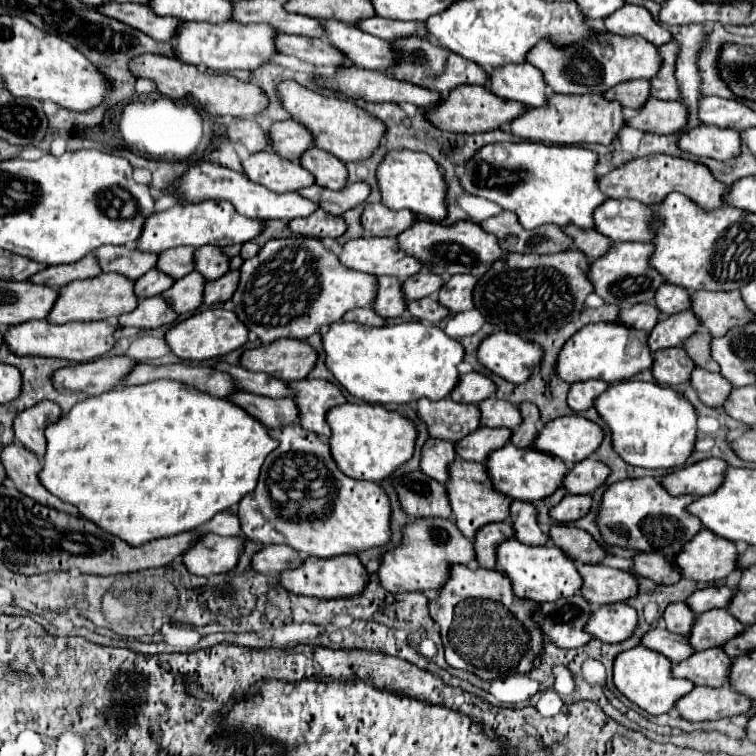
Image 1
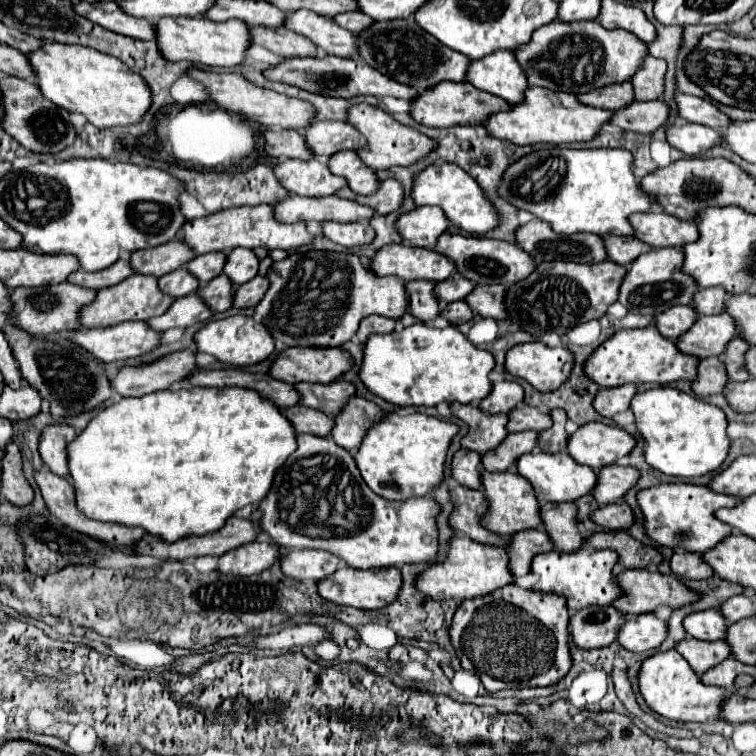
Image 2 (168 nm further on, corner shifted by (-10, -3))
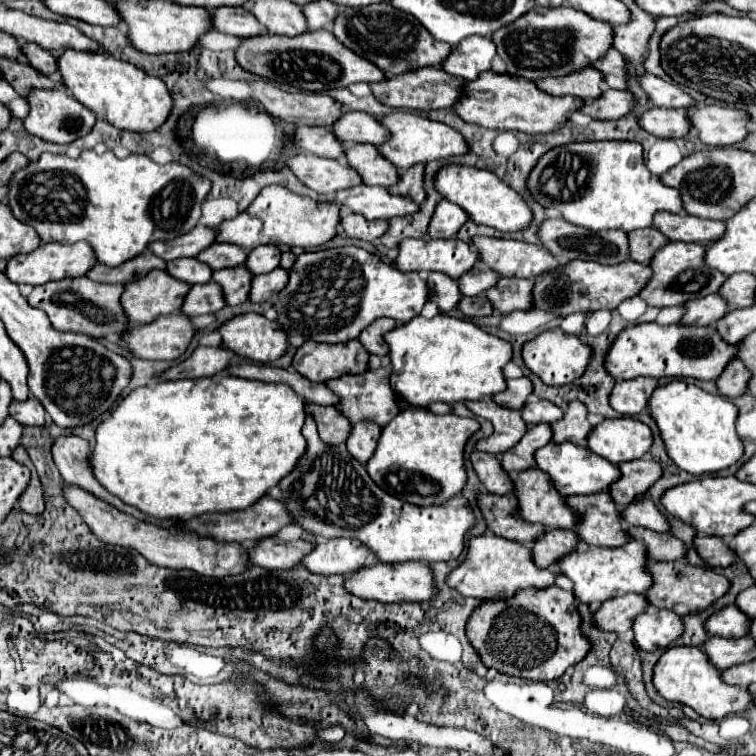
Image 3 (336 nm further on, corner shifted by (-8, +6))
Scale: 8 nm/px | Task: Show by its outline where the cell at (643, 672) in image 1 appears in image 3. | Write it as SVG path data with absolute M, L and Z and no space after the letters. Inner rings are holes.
M670 647L662 653L658 663L654 665L652 683L656 691L670 703L682 703L692 707L706 719L722 719L726 715L734 715L752 705L752 697L746 689L728 685L720 679L720 671L706 659L700 647Z

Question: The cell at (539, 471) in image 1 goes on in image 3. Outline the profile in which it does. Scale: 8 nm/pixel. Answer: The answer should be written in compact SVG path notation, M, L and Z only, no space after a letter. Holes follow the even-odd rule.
M548 443L534 453L534 461L536 461L536 467L550 477L552 487L558 489L558 493L564 497L598 493L602 489L608 489L620 477L620 471L616 465L598 457L586 447L578 447L572 443Z

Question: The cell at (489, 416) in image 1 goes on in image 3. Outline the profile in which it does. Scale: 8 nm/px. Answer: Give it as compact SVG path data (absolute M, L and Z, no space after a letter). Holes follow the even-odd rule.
M528 401L520 411L520 415L526 421L526 425L536 425L536 423L554 423L564 415L564 411L550 401Z

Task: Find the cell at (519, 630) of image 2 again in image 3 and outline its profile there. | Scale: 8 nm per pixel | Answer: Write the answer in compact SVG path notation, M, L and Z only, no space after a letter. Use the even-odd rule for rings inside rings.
M556 585L548 589L524 589L524 593L516 593L516 597L508 599L488 599L472 611L472 617L468 617L466 637L488 669L530 681L554 681L562 677L568 667L582 661L590 649L588 639L580 635L580 615L572 603L574 593Z

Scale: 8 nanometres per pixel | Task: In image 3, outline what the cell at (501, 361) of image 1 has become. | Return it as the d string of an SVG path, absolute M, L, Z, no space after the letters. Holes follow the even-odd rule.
M548 329L524 343L522 359L526 367L534 375L538 375L546 385L568 385L584 373L590 353L590 347L582 343L582 339L578 339L576 335L566 335L562 329Z

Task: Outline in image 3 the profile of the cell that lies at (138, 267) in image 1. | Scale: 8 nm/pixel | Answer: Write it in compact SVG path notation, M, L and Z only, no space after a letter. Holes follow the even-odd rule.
M196 225L196 229L192 229L190 233L184 233L172 241L152 241L152 245L148 245L148 251L152 251L156 257L162 257L164 261L196 257L202 249L214 243L214 235L214 229Z

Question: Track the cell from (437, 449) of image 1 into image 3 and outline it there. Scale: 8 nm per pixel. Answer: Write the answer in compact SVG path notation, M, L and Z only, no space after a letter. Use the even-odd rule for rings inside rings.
M472 451L470 455L470 463L480 479L480 483L486 487L488 493L496 493L496 495L506 495L512 493L512 479L508 477L506 471L502 471L502 467L498 465L498 457L490 455L490 453L482 453L482 451Z

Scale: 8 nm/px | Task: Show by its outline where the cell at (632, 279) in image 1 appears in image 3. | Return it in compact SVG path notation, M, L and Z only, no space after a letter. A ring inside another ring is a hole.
M668 241L660 253L652 257L650 269L652 269L652 281L644 285L644 289L638 293L650 307L668 307L668 305L684 305L690 299L706 297L712 295L720 289L724 283L726 275L718 273L716 269L710 269L704 263L704 251L706 247L700 243L678 243L678 241ZM704 273L704 277L702 277Z

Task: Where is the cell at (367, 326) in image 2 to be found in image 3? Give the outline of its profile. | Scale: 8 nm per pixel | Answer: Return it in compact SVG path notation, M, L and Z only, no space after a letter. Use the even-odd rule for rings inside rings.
M380 317L376 321L372 321L372 325L368 325L368 329L364 329L358 337L358 341L370 351L370 353L376 353L380 357L384 357L388 353L388 345L384 343L382 335L392 331L396 325L396 321L388 319L388 317Z

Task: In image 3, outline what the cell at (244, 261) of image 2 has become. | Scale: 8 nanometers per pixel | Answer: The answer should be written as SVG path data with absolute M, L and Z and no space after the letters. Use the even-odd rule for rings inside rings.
M262 245L256 247L252 251L248 251L248 257L244 261L244 267L252 273L270 273L272 269L276 269L280 263L280 251L276 245Z

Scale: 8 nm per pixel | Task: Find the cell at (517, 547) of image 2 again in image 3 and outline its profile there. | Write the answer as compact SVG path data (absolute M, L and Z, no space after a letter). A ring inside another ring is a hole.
M548 529L532 543L532 559L538 567L550 567L562 555L578 547L578 537L572 529Z

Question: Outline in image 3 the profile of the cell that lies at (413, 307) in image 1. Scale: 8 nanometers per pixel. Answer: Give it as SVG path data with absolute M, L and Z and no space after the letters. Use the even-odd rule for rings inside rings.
M476 295L476 297L462 297L458 309L466 315L466 317L482 317L482 315L490 315L492 313L492 305L486 299L486 295Z

